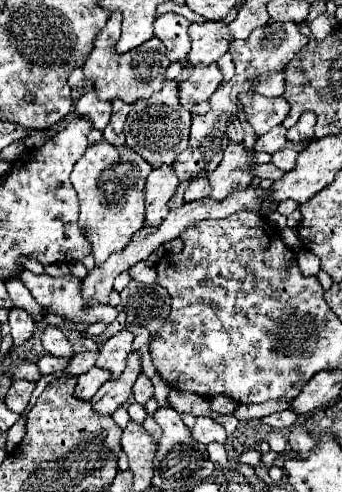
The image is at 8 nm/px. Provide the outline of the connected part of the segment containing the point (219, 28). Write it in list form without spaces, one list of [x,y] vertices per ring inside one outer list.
[[[207,21],[203,25],[193,23],[189,27],[189,35],[193,41],[193,47],[187,55],[189,65],[215,63],[223,53],[229,51],[229,45],[233,41],[229,27],[225,23],[213,23],[213,21]]]

